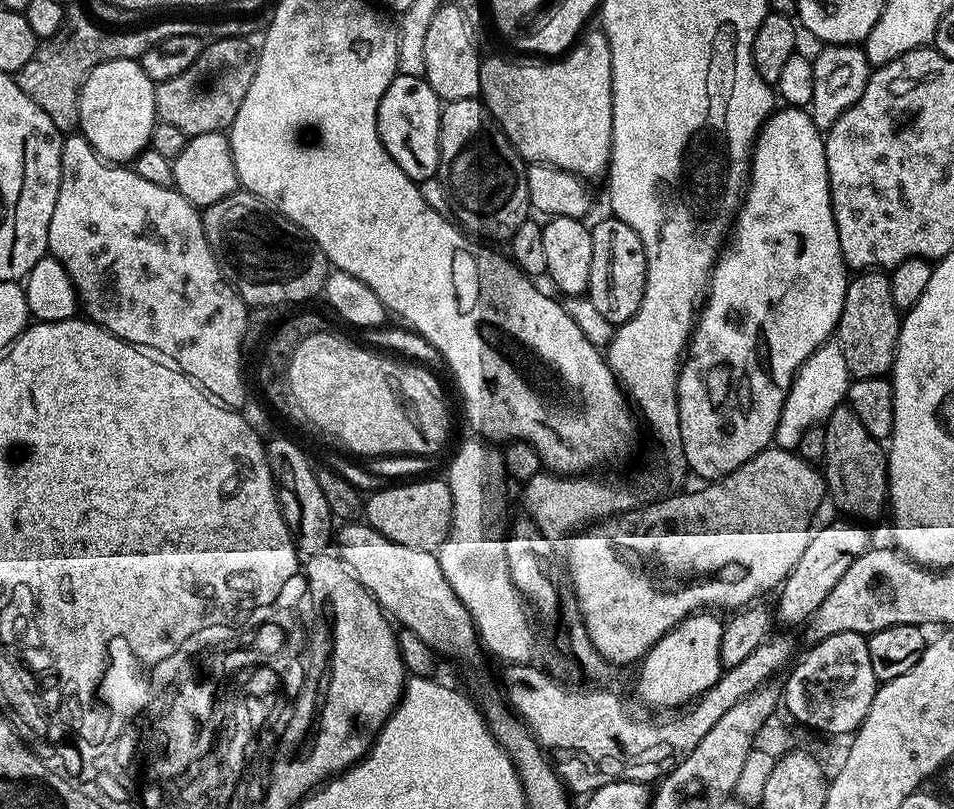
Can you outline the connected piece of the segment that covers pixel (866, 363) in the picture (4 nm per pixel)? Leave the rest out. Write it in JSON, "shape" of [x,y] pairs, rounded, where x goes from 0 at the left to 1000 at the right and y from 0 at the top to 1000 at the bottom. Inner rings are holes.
{"shape":[[[906,334],[890,345],[881,402],[874,412],[887,443],[890,466],[903,470],[934,461],[939,447],[939,429],[943,426],[944,399],[944,382],[939,381],[933,368],[933,349],[926,335]]]}

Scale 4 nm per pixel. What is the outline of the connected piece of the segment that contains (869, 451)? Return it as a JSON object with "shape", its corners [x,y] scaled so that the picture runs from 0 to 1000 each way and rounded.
{"shape":[[[888,502],[875,504],[862,525],[866,536],[862,587],[867,612],[883,632],[886,639],[901,645],[911,645],[917,638],[928,637],[931,616],[931,565],[923,545],[916,543],[904,527],[899,512]]]}

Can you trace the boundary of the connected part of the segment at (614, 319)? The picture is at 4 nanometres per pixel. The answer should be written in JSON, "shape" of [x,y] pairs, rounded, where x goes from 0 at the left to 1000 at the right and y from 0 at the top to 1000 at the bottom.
{"shape":[[[645,269],[619,278],[623,319],[618,319],[618,349],[614,366],[643,403],[655,400],[673,378],[677,358],[677,309],[673,294],[656,274]]]}

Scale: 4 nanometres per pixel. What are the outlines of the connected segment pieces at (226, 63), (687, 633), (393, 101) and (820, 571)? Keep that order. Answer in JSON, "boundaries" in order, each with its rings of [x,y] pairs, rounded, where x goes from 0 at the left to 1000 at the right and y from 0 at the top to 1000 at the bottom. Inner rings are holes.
{"boundaries":[[[[226,47],[223,54],[215,53],[199,87],[187,91],[187,96],[167,100],[162,105],[165,145],[178,151],[178,156],[187,156],[194,169],[242,159],[268,90],[269,70],[258,51]]],[[[742,754],[721,760],[676,807],[670,822],[672,871],[680,870],[675,873],[683,878],[713,875],[724,870],[753,843],[757,829],[755,800],[759,796],[759,771],[751,761],[754,760]]],[[[416,91],[409,101],[394,142],[400,180],[429,220],[437,225],[456,219],[461,210],[461,135],[463,125],[443,94]]],[[[885,645],[889,648],[868,648],[865,653],[856,651],[850,659],[845,680],[841,680],[841,690],[828,705],[828,710],[818,723],[813,747],[811,745],[811,761],[814,768],[822,771],[835,771],[842,774],[862,749],[866,734],[874,729],[878,714],[891,705],[891,698],[895,696],[895,690],[899,690],[905,682],[909,682],[912,676],[910,658],[905,646]]]]}

